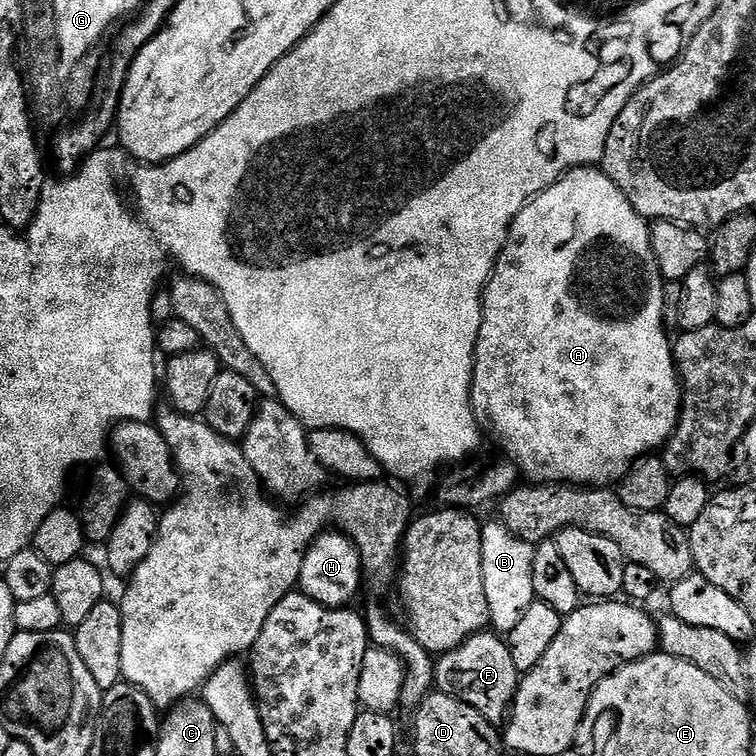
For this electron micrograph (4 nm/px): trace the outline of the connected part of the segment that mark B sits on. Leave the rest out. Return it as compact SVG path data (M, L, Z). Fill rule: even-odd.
M502 522L485 523L482 534L482 578L486 586L488 619L497 633L506 634L518 626L522 614L531 604L537 603L534 594L534 554L533 545L519 540Z

